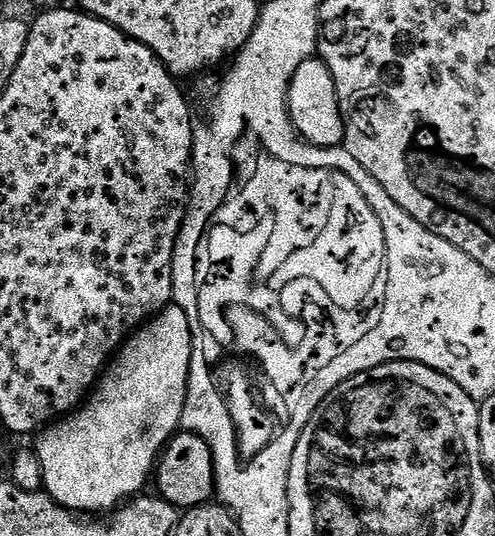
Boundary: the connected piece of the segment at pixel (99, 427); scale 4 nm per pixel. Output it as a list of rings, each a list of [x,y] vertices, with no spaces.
[[[172,303],[125,338],[84,404],[40,430],[35,448],[39,463],[43,463],[44,492],[78,515],[101,515],[144,490],[141,488],[145,480],[150,480],[165,446],[181,423],[193,338],[189,316]]]

